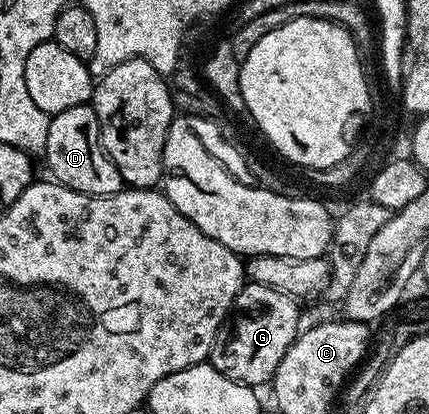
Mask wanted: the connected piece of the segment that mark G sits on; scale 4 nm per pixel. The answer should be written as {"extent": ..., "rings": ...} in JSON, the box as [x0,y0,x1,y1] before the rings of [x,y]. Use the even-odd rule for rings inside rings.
{"extent":[208,282,300,389],"rings":[[[247,282],[234,302],[239,319],[235,321],[227,339],[226,336],[220,337],[214,342],[208,360],[210,366],[224,373],[224,377],[243,383],[245,387],[258,389],[261,383],[269,384],[280,361],[284,361],[284,355],[300,333],[298,303],[295,296],[280,289],[268,289],[268,285]]]}

